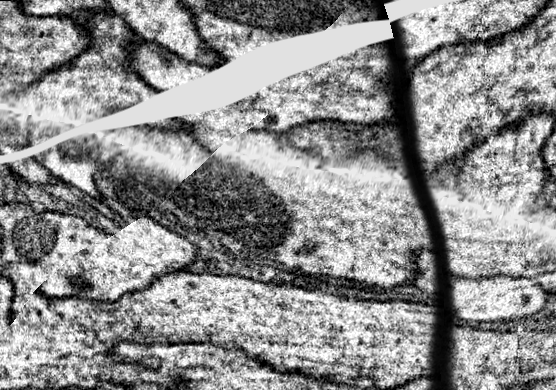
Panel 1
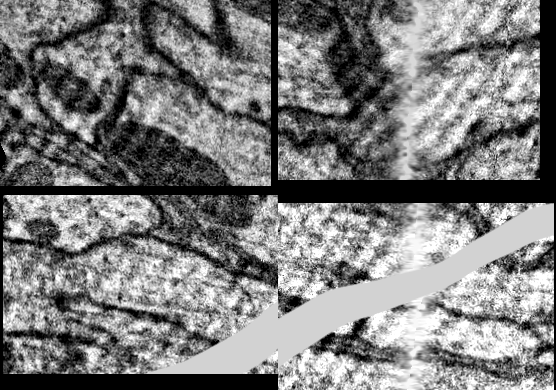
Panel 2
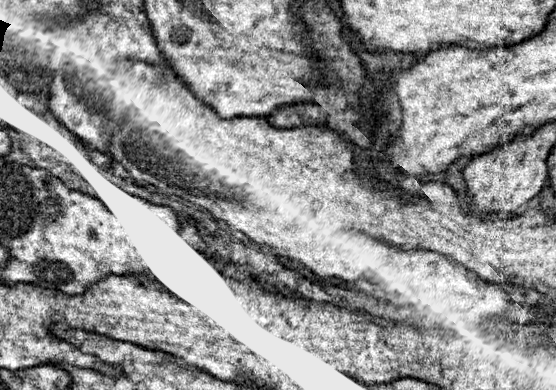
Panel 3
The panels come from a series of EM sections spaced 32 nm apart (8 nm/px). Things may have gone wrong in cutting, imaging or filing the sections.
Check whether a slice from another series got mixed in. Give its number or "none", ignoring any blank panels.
none

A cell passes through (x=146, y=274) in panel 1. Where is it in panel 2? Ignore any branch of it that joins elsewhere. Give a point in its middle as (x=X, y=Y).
(x=59, y=200)

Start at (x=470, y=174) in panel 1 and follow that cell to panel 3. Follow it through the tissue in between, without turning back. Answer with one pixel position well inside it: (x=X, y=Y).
(x=501, y=181)

